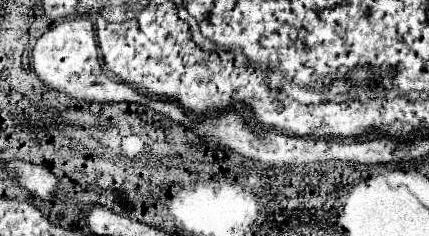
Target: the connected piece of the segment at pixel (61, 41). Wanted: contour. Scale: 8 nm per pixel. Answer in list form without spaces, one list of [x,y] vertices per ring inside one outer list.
[[[87,18],[65,20],[45,32],[33,48],[33,72],[49,90],[67,94],[76,100],[119,103],[129,98],[128,85],[105,76],[97,56],[93,22]]]

